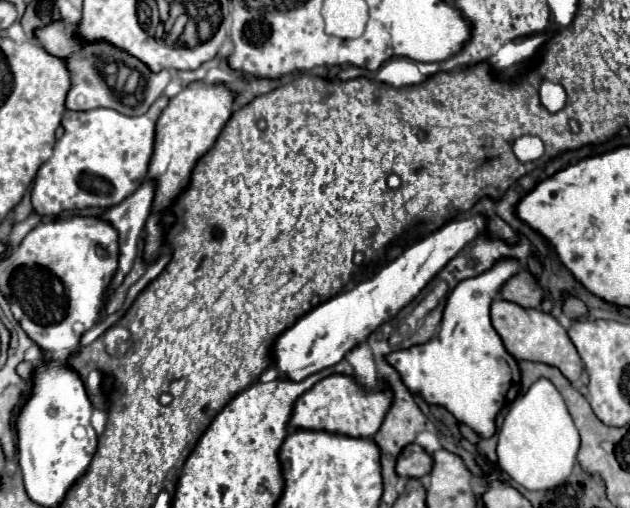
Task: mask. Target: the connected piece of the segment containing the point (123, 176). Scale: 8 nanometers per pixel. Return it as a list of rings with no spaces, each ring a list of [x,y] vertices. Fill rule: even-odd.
[[[161,95],[141,117],[127,117],[113,109],[65,111],[63,137],[55,143],[51,159],[39,167],[33,181],[31,201],[35,213],[57,217],[63,211],[87,207],[107,209],[133,195],[147,177],[155,121],[167,103],[169,97]]]

